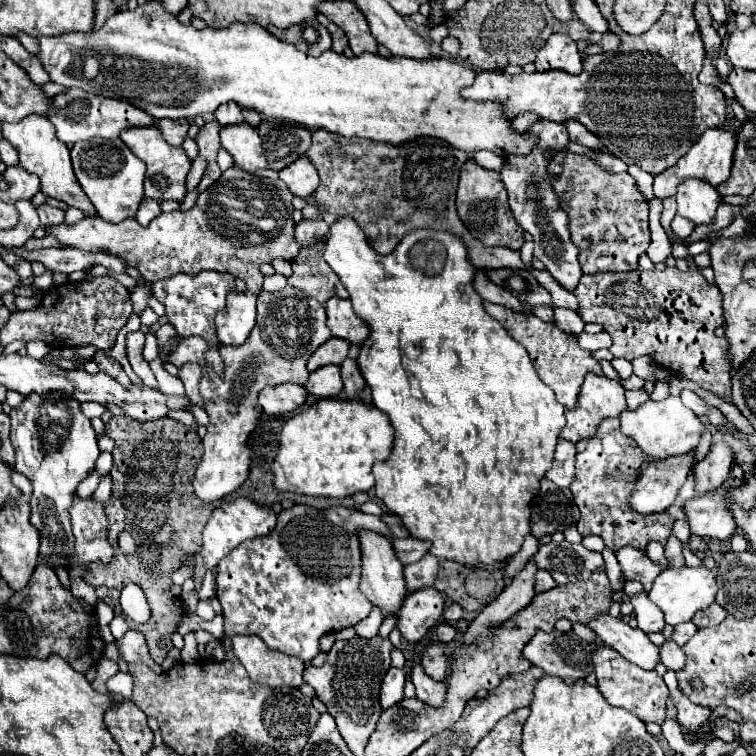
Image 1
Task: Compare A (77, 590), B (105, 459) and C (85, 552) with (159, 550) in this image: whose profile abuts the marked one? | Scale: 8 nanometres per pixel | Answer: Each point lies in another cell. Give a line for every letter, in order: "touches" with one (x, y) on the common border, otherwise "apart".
A: touches (88, 583)
B: touches (112, 462)
C: touches (108, 540)

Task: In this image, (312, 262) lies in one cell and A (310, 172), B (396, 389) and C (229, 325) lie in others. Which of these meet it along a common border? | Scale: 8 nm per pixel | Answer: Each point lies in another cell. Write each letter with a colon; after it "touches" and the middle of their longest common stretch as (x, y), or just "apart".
A: apart
B: touches (334, 271)
C: apart

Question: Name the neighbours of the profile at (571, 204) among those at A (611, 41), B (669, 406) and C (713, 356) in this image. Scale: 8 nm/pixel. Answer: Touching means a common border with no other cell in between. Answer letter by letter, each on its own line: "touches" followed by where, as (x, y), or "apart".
A: apart
B: apart
C: touches (605, 271)

